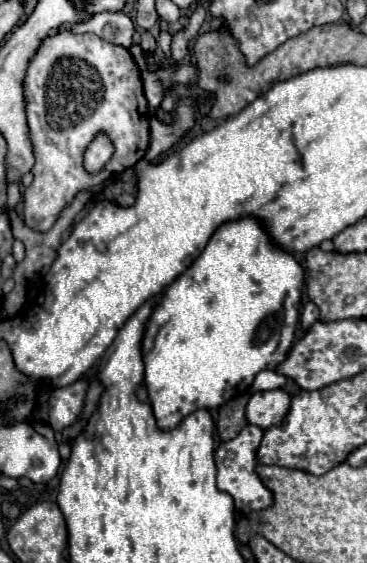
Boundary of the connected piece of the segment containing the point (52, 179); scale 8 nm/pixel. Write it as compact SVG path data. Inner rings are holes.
M59 30L55 36L45 38L43 46L37 50L29 62L25 76L25 100L27 100L27 122L35 148L35 166L33 166L33 184L25 190L25 224L37 232L47 232L59 212L67 208L79 192L91 190L93 186L103 184L111 176L133 168L149 148L149 110L143 94L141 74L137 76L137 66L127 48L109 44L95 34L71 34L69 30ZM105 130L115 146L113 158L105 164L99 174L89 174L83 168L83 152L97 132Z

